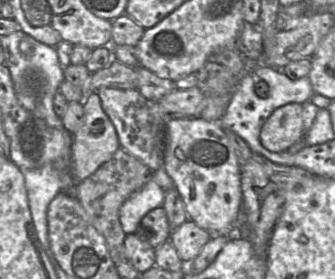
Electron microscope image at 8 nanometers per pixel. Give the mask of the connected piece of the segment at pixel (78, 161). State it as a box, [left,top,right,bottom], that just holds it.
[71,92,121,182]

